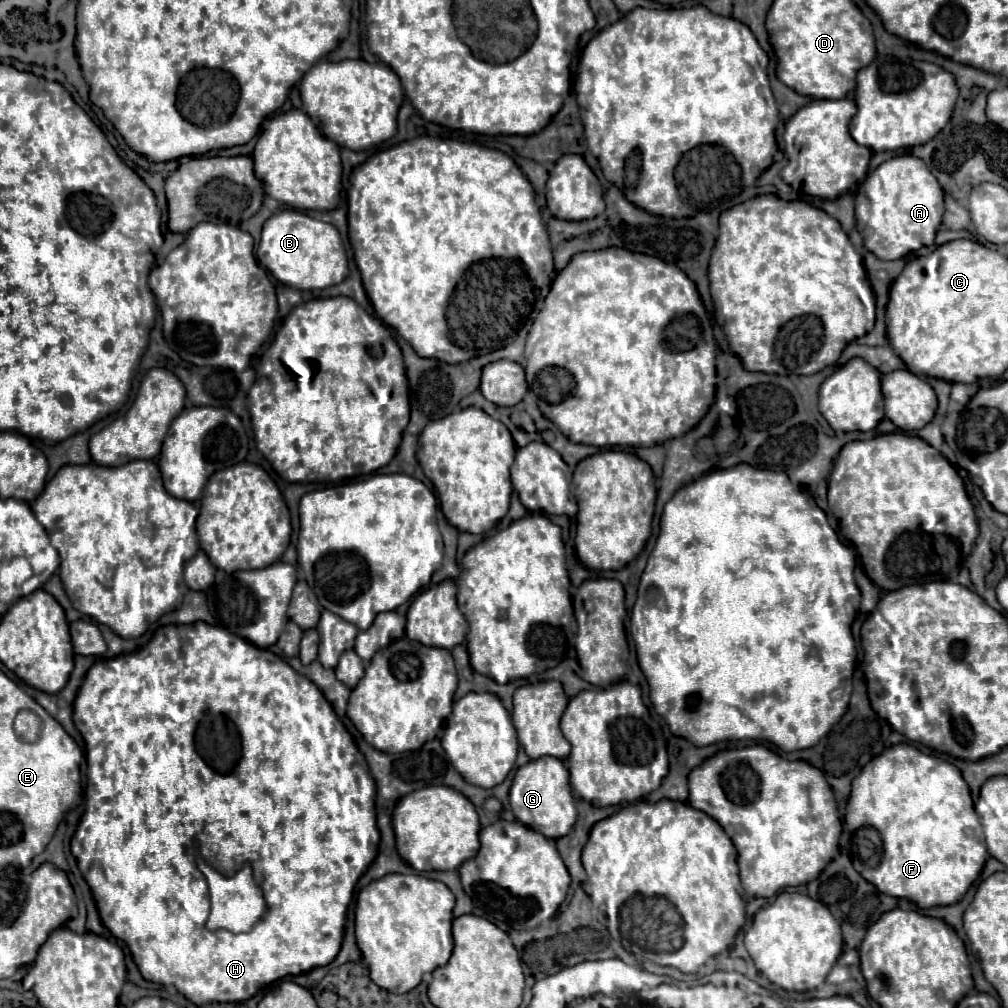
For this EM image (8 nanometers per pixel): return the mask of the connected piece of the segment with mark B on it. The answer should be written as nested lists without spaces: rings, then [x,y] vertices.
[[[280,210],[264,222],[256,256],[260,266],[270,270],[276,280],[298,290],[328,288],[340,284],[348,276],[346,250],[338,230],[298,210]]]

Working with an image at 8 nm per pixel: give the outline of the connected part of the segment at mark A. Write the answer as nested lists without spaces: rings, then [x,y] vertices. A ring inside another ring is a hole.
[[[912,154],[882,162],[868,173],[855,195],[856,228],[864,238],[864,246],[880,260],[898,260],[920,246],[932,246],[942,214],[944,192],[926,164]]]

